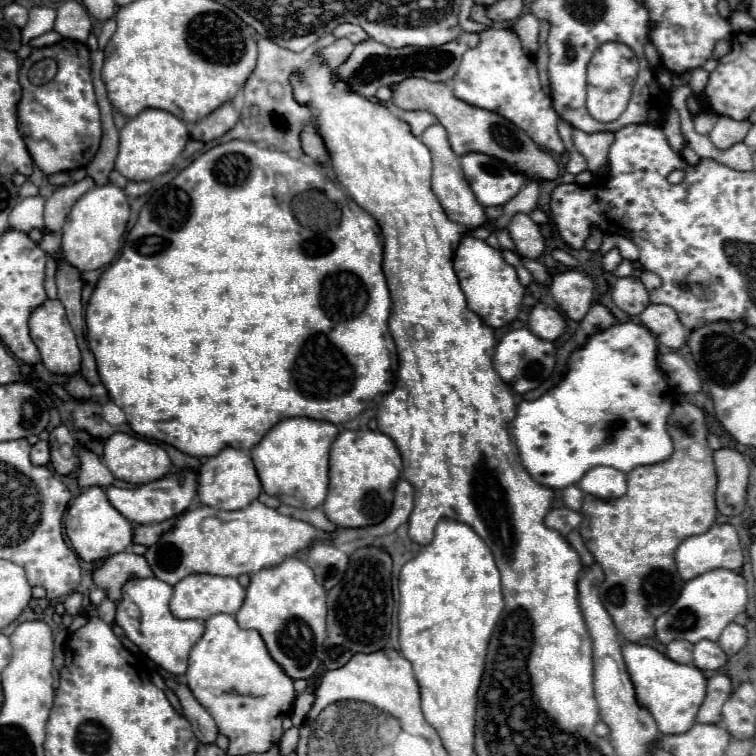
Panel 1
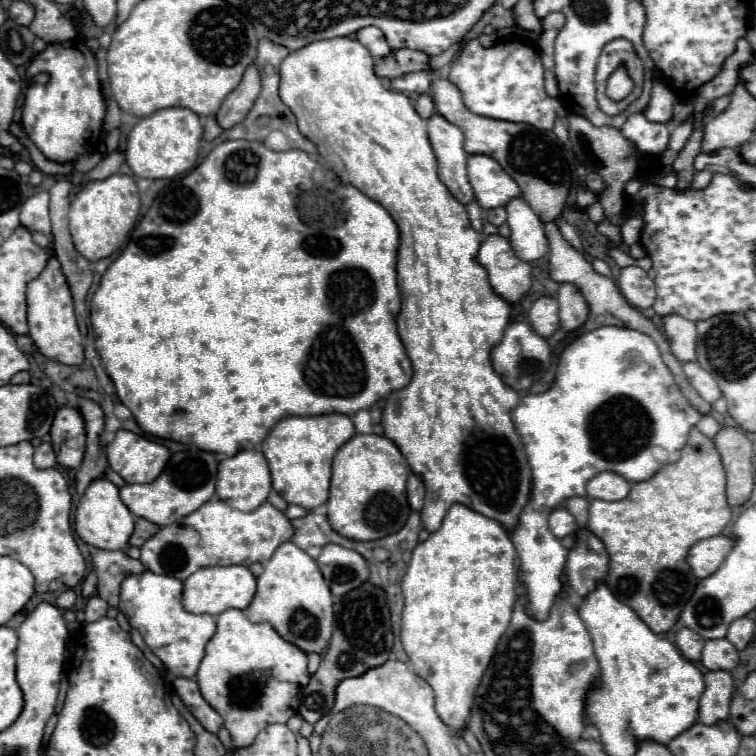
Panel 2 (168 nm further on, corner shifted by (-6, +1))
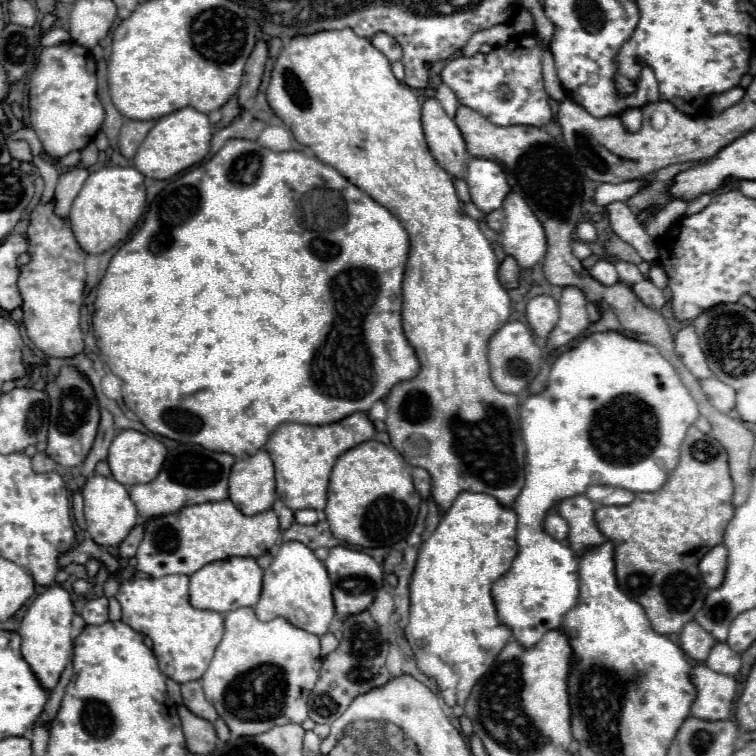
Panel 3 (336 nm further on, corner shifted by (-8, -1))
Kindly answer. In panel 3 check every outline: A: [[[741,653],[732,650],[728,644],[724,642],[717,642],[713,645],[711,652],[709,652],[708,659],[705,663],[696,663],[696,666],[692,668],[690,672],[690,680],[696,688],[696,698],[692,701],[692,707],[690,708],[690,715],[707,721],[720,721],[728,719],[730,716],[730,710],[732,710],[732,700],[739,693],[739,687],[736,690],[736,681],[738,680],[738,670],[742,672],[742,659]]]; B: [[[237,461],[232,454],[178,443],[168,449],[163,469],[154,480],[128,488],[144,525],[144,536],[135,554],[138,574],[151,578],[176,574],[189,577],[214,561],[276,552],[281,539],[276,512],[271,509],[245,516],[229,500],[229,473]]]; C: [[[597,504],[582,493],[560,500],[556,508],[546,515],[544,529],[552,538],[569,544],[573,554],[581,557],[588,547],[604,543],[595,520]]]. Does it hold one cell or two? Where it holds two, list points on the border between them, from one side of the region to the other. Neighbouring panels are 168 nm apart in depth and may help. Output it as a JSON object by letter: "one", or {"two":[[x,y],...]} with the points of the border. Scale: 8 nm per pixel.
{"A":{"two":[[704,664],[714,671],[737,678]]},"B":{"two":[[228,498],[186,504],[171,513],[142,518]]},"C":{"two":[[555,509],[567,523],[566,541]]}}

